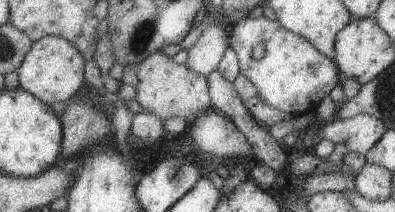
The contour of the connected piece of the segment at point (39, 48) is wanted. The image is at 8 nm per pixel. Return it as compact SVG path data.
M57 35L42 36L32 41L19 68L18 86L48 106L69 100L85 85L84 60L81 53L64 38Z

